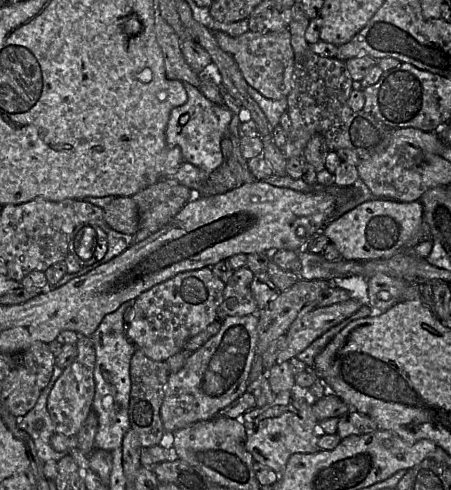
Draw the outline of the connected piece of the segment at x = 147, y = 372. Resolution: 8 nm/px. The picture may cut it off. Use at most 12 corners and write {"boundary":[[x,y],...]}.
{"boundary":[[137,349],[129,421],[143,448],[165,434],[160,409],[170,372]]}

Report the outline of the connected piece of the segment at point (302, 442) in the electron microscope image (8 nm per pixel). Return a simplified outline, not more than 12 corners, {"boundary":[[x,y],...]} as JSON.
{"boundary":[[290,391],[241,417],[253,459],[282,474],[316,453],[319,421]]}

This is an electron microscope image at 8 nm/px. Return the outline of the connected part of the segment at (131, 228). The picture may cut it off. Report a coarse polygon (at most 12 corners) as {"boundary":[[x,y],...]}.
{"boundary":[[117,196],[103,210],[112,229],[139,230],[138,207],[131,196]]}

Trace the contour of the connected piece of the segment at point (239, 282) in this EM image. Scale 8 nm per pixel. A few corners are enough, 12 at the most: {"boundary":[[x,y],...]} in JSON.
{"boundary":[[246,266],[226,282],[217,320],[258,312]]}

